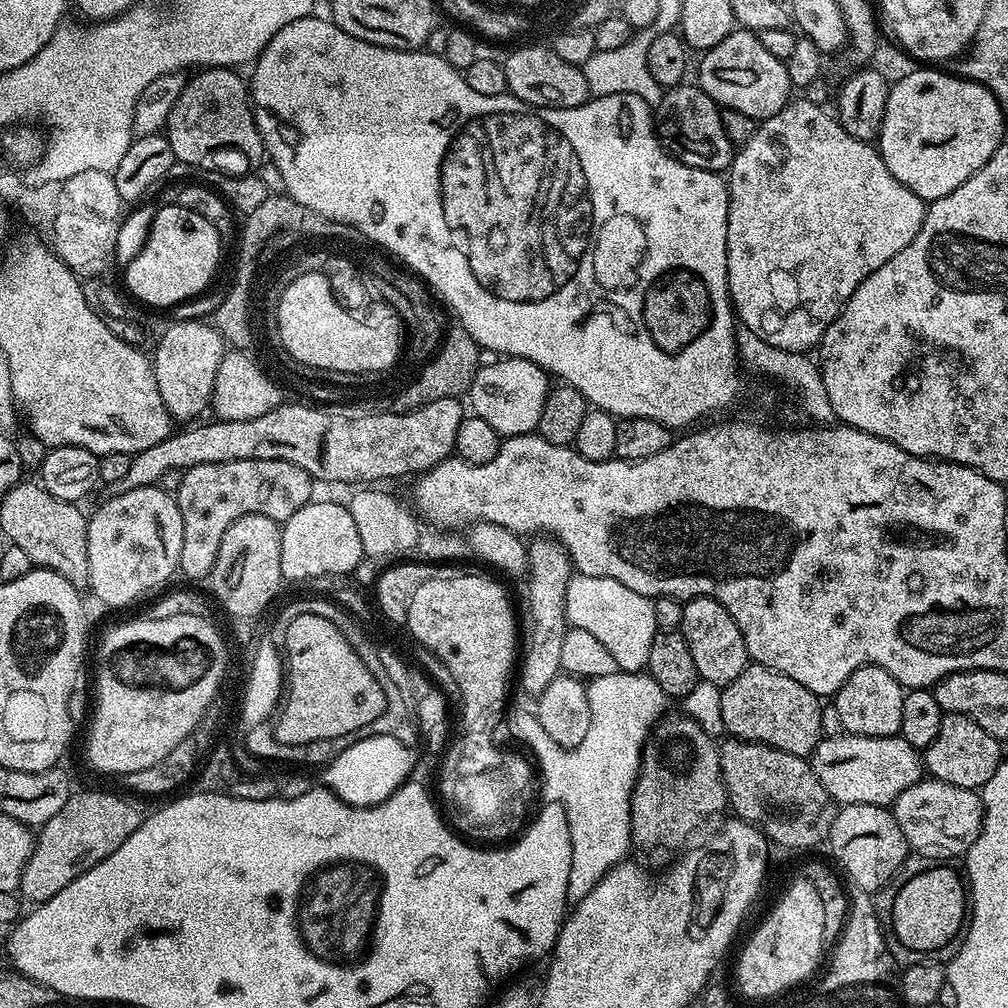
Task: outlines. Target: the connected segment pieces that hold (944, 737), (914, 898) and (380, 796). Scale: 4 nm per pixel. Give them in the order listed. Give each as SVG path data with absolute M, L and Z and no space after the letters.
M945 712L942 718L942 730L932 745L923 749L922 759L927 775L931 779L941 780L950 786L962 786L963 788L978 790L988 781L990 774L994 774L996 767L1002 763L1000 748L1002 748L1001 741L994 739L990 734L986 734L986 730L982 730L982 726L978 726L978 722L966 718L966 714Z
M944 866L932 867L936 868L928 868L912 876L896 888L890 925L910 950L927 953L961 935L966 924L966 884L961 873L959 876L952 868L940 868Z
M396 736L362 739L323 769L323 785L353 807L380 804L409 779L417 759L412 751L411 745L400 742Z

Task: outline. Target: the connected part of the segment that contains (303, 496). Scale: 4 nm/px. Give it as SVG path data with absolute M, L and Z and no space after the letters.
M239 460L238 462L210 462L202 466L184 469L182 484L175 492L176 504L182 514L182 554L179 571L185 572L192 580L200 580L211 573L218 558L218 546L226 530L238 518L243 516L265 516L277 522L292 517L302 506L313 499L314 481L306 470L294 466L285 460Z

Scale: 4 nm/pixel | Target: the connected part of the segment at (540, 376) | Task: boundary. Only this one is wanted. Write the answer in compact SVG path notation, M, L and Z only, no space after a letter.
M503 357L493 364L483 365L476 372L468 391L469 407L473 415L489 422L503 437L521 436L536 432L542 406L550 391L549 373L534 362L516 357Z

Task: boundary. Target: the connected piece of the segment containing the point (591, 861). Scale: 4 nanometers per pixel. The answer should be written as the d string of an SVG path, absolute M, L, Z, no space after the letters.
M618 670L614 674L588 680L586 687L590 698L590 730L586 730L586 738L582 738L576 748L558 746L558 742L554 742L554 738L550 738L550 734L542 730L542 722L538 722L535 711L528 709L527 712L524 708L516 708L513 712L511 709L506 716L509 730L518 739L525 740L529 750L536 755L535 763L538 765L539 775L540 772L544 775L544 792L548 795L547 799L562 805L566 810L572 847L568 894L573 901L581 900L587 892L594 890L594 886L598 886L603 876L629 855L628 844L633 843L632 791L640 773L640 754L648 743L652 729L665 715L664 707L670 704L662 686L658 686L658 682L654 682L654 678L644 672Z

